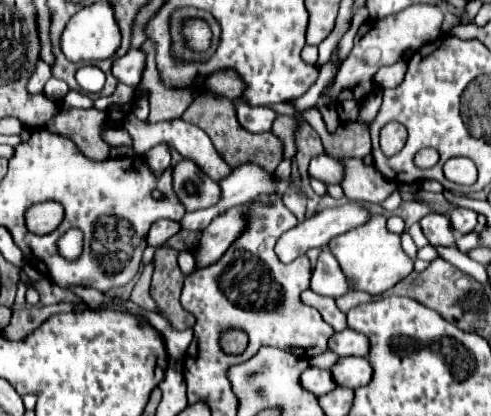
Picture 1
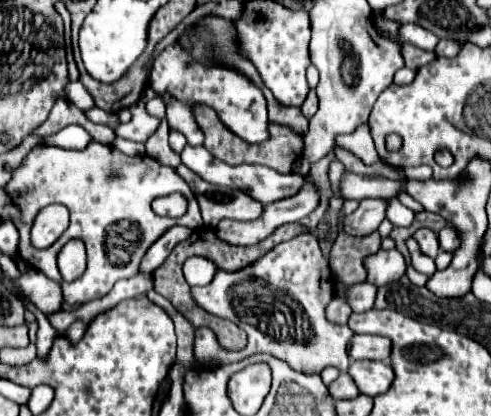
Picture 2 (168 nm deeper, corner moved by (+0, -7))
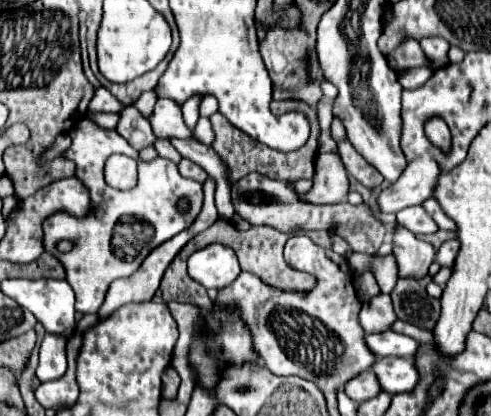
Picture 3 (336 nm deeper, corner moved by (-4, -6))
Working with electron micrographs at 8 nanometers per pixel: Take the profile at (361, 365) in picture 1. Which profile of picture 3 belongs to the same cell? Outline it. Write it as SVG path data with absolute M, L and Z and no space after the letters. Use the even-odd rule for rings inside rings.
M379 358L373 366L373 372L377 374L381 388L391 396L411 392L419 384L419 370L413 358Z

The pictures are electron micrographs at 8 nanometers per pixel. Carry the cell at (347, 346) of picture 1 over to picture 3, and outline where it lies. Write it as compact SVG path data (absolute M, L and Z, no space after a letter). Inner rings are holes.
M387 330L381 334L369 334L365 340L377 358L383 358L383 356L409 358L409 356L415 356L419 350L419 344L415 340L411 340L411 336L403 336L393 330Z

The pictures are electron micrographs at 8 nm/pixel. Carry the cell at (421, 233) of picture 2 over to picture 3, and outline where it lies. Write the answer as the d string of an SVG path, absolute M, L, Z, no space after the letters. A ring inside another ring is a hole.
M397 224L393 230L393 256L397 262L399 278L421 280L429 274L429 266L435 258L435 248Z

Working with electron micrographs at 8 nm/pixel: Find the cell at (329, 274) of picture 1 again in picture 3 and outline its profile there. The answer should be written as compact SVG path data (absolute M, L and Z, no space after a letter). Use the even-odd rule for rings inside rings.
M377 294L371 300L367 300L359 314L359 322L367 334L385 332L393 326L395 320L397 316L393 312L393 304L387 294Z

